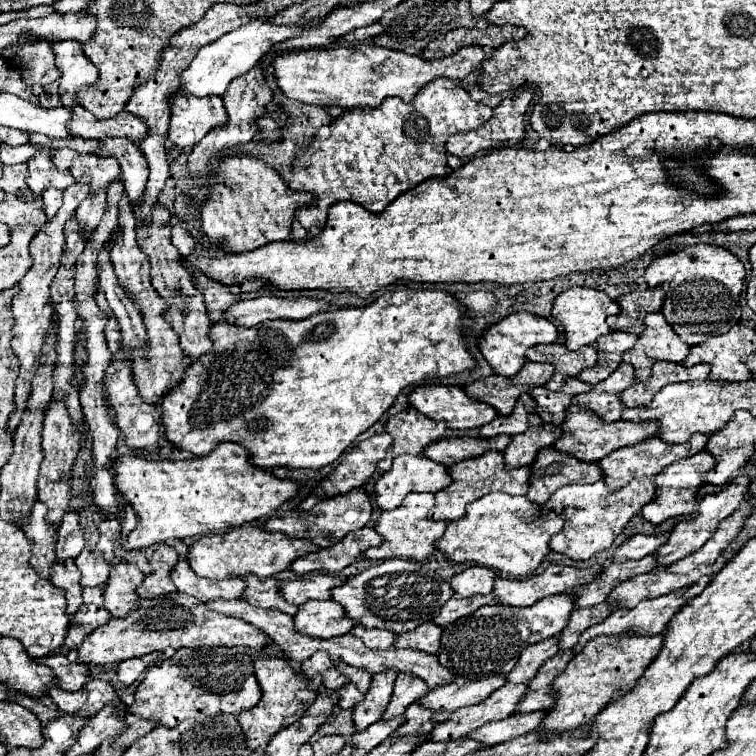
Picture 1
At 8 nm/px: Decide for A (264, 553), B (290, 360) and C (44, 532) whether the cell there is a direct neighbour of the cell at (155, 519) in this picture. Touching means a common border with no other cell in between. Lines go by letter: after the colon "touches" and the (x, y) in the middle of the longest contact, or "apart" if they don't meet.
A: touches (223, 532)
B: touches (242, 446)
C: apart

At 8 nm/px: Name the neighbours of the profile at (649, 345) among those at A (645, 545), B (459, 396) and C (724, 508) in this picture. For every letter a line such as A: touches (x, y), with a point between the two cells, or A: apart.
A: apart
B: apart
C: apart

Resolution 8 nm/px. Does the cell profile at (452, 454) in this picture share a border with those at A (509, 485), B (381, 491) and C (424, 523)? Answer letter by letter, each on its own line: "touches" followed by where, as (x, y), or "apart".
A: touches (476, 457)
B: touches (434, 461)
C: apart

